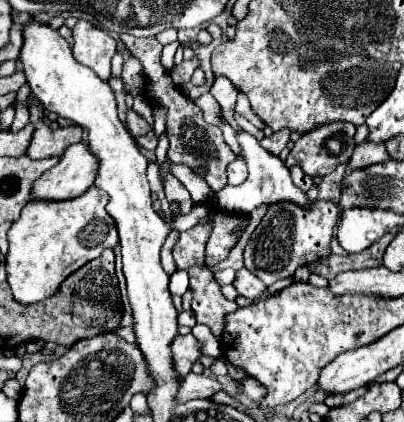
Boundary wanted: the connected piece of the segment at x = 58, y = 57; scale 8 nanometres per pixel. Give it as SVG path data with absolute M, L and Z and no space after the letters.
M32 20L28 26L24 26L24 46L20 52L20 60L30 90L44 104L44 108L58 114L60 118L70 118L74 124L80 124L90 132L88 144L96 152L96 158L100 162L94 186L110 196L106 210L114 218L120 234L124 276L128 284L130 306L134 312L136 344L146 356L148 370L152 372L156 382L178 382L170 356L170 342L176 336L178 312L172 306L172 298L168 292L170 276L160 266L160 248L170 230L183 232L192 228L208 214L209 208L195 203L188 214L173 218L169 224L154 212L146 180L148 160L140 154L128 128L118 118L116 98L110 84L100 80L90 68L84 68L72 56L70 44L56 30L38 24L38 20Z

